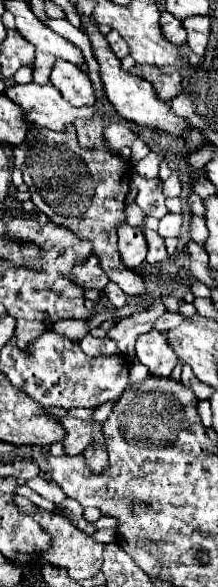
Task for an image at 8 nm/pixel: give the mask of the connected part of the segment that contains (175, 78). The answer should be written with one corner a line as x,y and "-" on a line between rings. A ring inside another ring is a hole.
135,64
129,74
135,74
143,80
149,80
157,94
161,96
161,100
171,102
177,92
181,90
181,76
179,72
175,72
175,68
155,68
155,66
147,66
147,64

